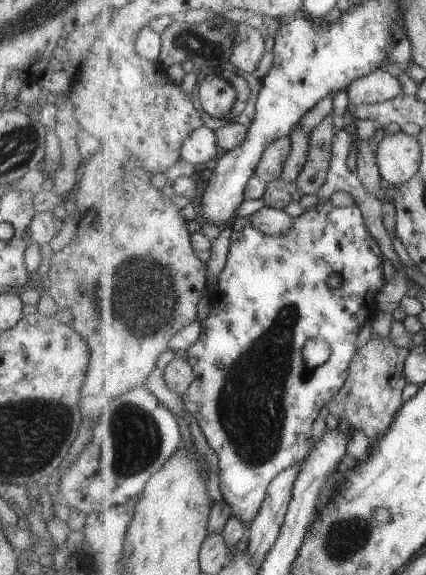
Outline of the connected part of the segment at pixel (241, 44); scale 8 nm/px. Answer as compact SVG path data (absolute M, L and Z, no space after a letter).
M239 23L239 40L233 46L231 63L243 72L253 72L257 69L259 60L265 54L265 39L261 30Z

